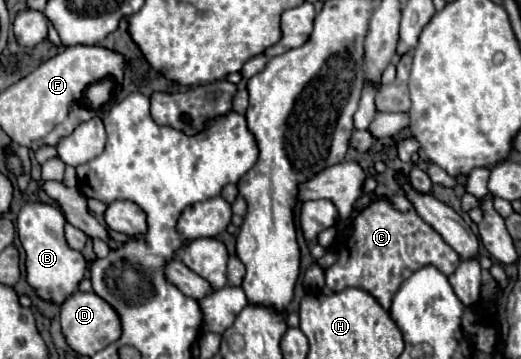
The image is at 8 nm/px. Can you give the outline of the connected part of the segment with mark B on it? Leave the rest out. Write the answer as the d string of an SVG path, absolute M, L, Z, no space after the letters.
M26 203L18 215L16 231L26 251L26 281L36 295L50 303L64 303L86 275L86 259L82 253L72 251L64 239L66 219L60 209L46 203Z

